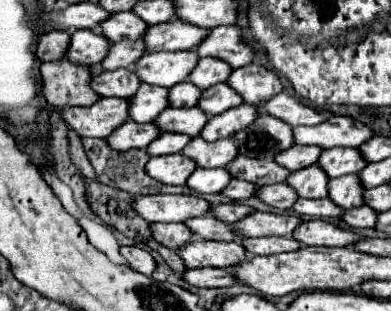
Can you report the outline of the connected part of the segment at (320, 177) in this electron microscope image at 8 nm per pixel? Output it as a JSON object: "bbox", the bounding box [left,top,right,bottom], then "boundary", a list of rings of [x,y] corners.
{"bbox":[287,164,329,198],"boundary":[[[319,164],[297,170],[287,178],[287,184],[293,186],[301,198],[327,198],[327,182],[329,178],[319,170]]]}

